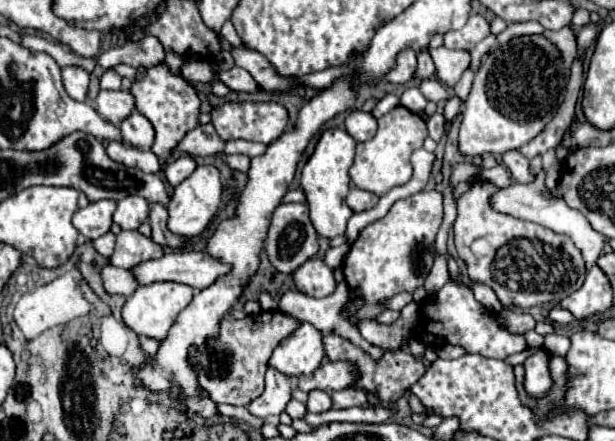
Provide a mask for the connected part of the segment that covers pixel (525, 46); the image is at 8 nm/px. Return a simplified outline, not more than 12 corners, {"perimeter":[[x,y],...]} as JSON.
{"perimeter":[[542,34],[486,56],[460,152],[504,154],[564,100],[560,50]]}

